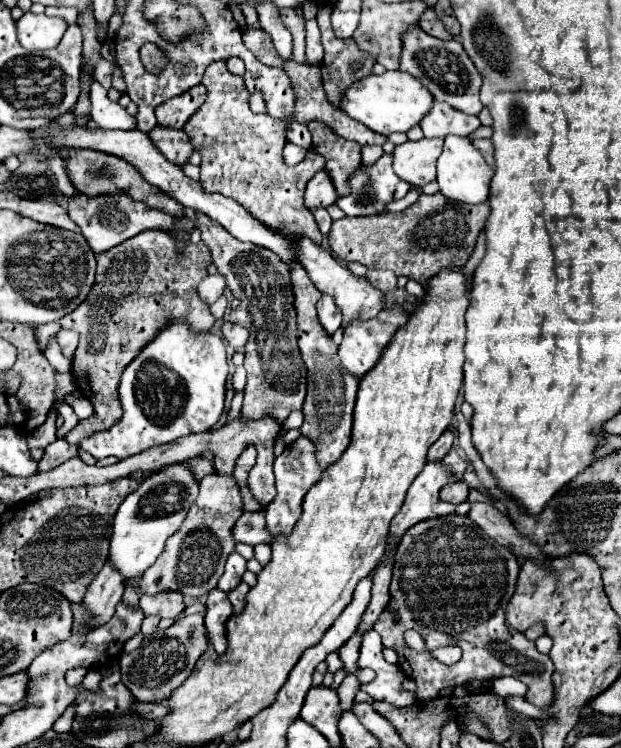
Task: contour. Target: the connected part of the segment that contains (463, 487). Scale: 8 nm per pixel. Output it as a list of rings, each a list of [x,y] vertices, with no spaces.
[[[458,481],[458,483],[450,483],[440,491],[440,499],[446,503],[464,503],[468,499],[468,483],[466,481]]]

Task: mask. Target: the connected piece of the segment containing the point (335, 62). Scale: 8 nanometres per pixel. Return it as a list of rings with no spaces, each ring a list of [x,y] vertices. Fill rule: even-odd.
[[[322,5],[316,17],[320,31],[322,31],[322,47],[324,47],[324,61],[322,61],[322,77],[328,101],[338,107],[346,89],[356,81],[364,79],[372,73],[374,57],[360,51],[354,39],[338,39],[330,25],[330,7]],[[354,59],[364,59],[360,71],[352,71]]]

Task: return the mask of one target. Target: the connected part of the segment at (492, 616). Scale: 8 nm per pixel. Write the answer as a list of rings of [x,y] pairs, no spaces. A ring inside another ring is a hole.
[[[428,519],[428,521],[422,521],[422,523],[414,525],[410,531],[406,531],[406,539],[402,539],[402,543],[400,543],[400,547],[398,547],[398,551],[396,551],[396,557],[394,557],[394,571],[392,571],[392,585],[390,585],[392,601],[390,601],[390,607],[388,607],[390,613],[396,613],[396,615],[398,615],[398,623],[390,623],[388,629],[378,629],[378,627],[374,627],[374,629],[382,635],[384,647],[394,649],[394,651],[398,653],[398,667],[406,673],[408,679],[412,679],[412,681],[416,683],[416,695],[418,695],[420,701],[430,701],[430,699],[434,699],[434,697],[438,695],[438,691],[442,691],[446,685],[468,685],[468,683],[474,681],[474,679],[490,681],[490,679],[494,679],[494,677],[506,677],[506,675],[510,675],[510,677],[516,677],[516,679],[520,679],[520,681],[524,681],[524,683],[528,685],[526,701],[530,701],[530,703],[536,705],[536,707],[548,707],[548,705],[550,705],[550,699],[554,699],[554,689],[552,689],[552,683],[550,683],[550,679],[552,679],[552,669],[554,669],[554,667],[552,667],[552,663],[550,663],[550,657],[548,657],[548,655],[542,655],[542,653],[536,649],[536,645],[526,639],[524,633],[514,631],[514,629],[506,623],[506,617],[504,617],[506,603],[508,603],[510,597],[514,595],[514,587],[516,587],[516,581],[518,581],[518,573],[520,573],[518,559],[516,559],[506,547],[494,543],[494,539],[490,539],[490,537],[488,537],[480,527],[476,527],[474,523],[468,523],[468,525],[454,525],[450,519],[434,519],[434,521]],[[408,629],[414,629],[414,631],[418,631],[418,633],[422,635],[422,639],[424,639],[424,643],[426,643],[426,651],[424,651],[424,653],[418,653],[418,651],[414,651],[414,649],[410,649],[410,647],[406,645],[404,633],[406,633]],[[444,645],[458,645],[458,647],[462,649],[462,659],[460,659],[456,665],[450,665],[450,667],[448,667],[448,665],[442,665],[440,661],[436,661],[436,659],[432,657],[432,651],[438,649],[438,647],[444,647]]]

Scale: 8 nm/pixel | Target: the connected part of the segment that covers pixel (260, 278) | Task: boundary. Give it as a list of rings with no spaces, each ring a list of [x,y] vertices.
[[[196,213],[196,227],[200,229],[202,243],[212,253],[212,263],[218,267],[218,273],[226,277],[228,289],[242,301],[232,309],[228,321],[250,331],[244,361],[248,381],[242,415],[266,415],[270,411],[270,415],[278,415],[284,421],[292,411],[302,409],[306,395],[306,365],[296,343],[296,311],[288,265],[270,249],[234,239],[222,225],[202,213]]]

